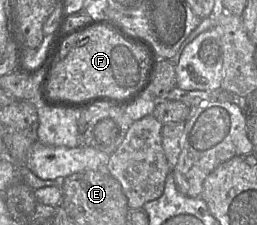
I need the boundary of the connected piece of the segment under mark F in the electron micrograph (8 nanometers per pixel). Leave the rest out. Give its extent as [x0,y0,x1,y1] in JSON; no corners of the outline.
[48,26,148,102]

